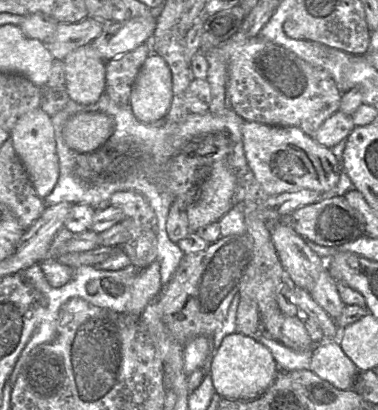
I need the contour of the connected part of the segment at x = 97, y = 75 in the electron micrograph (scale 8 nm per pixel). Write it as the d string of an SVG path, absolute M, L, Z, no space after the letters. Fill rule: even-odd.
M91 43L66 56L65 81L69 97L82 104L93 104L106 89L105 62Z

